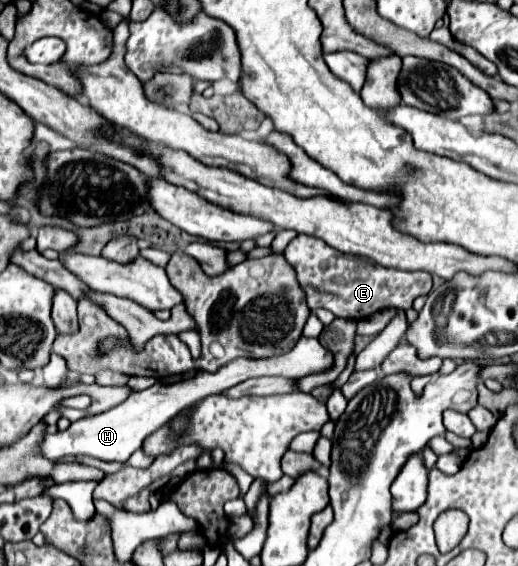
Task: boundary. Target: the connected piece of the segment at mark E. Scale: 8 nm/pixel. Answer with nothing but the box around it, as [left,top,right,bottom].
[283,234,431,320]

